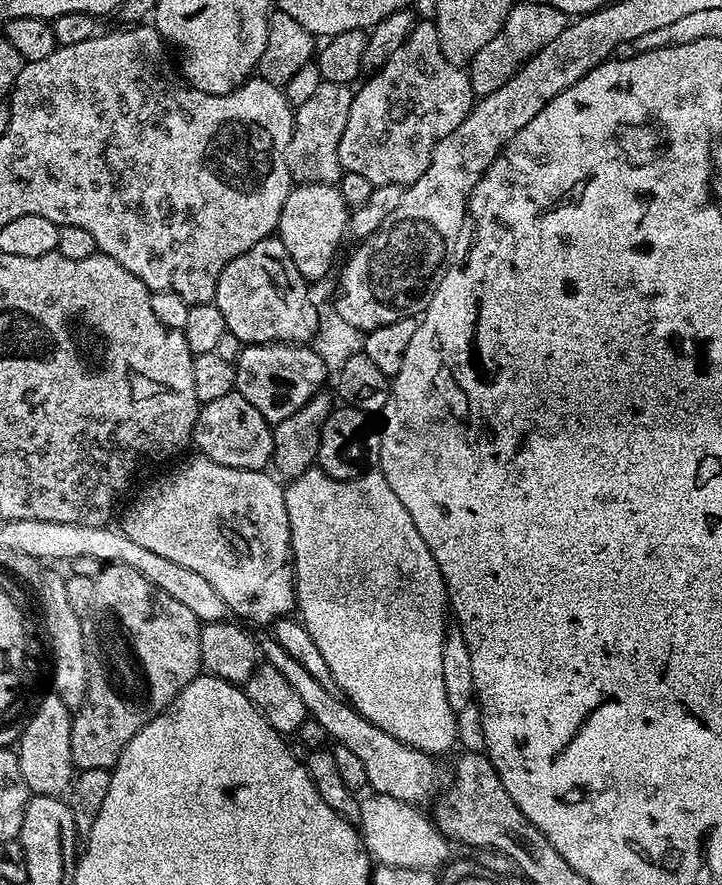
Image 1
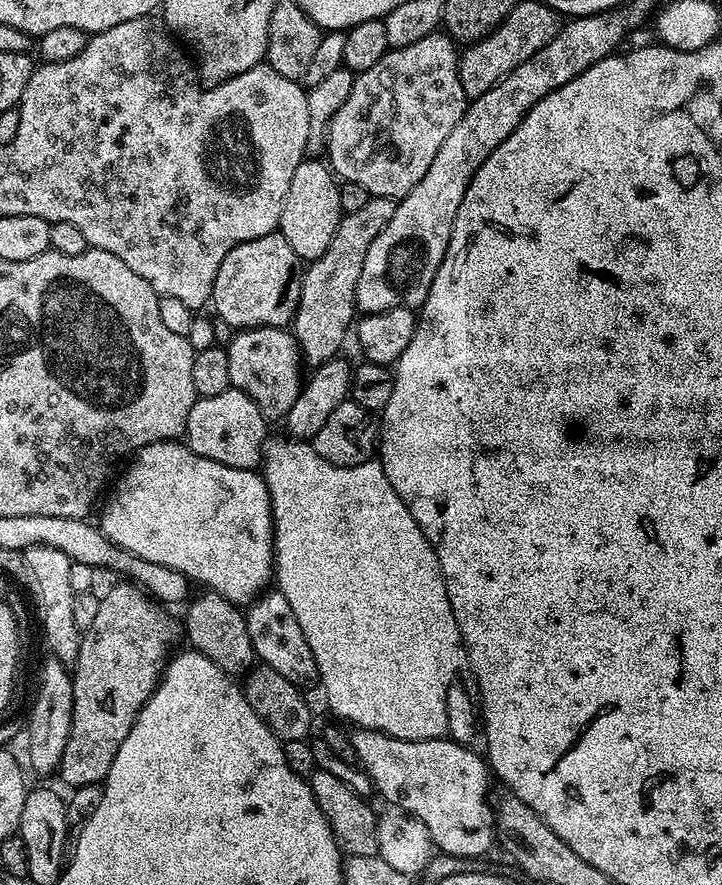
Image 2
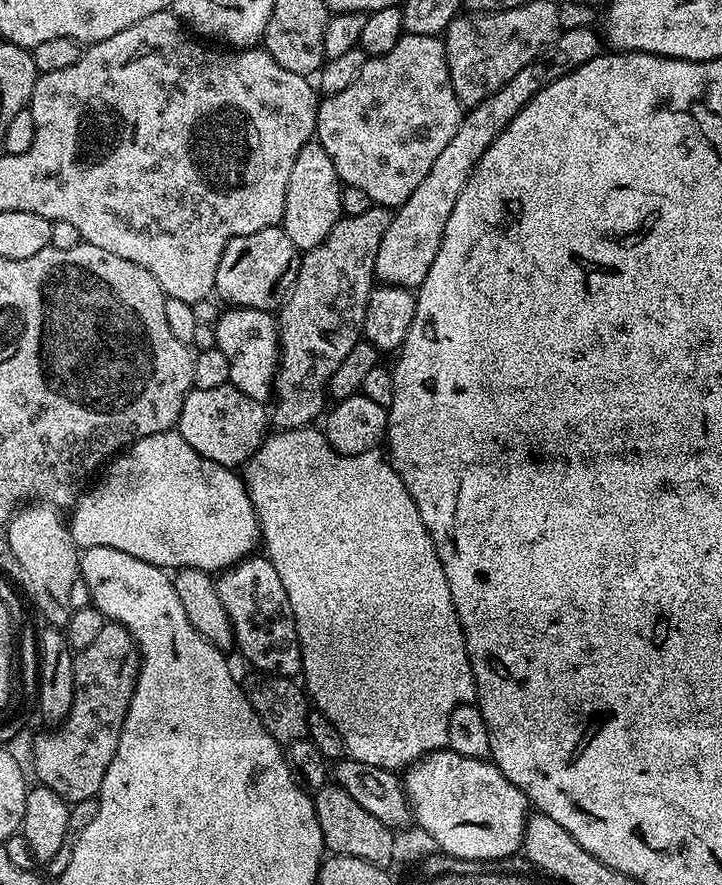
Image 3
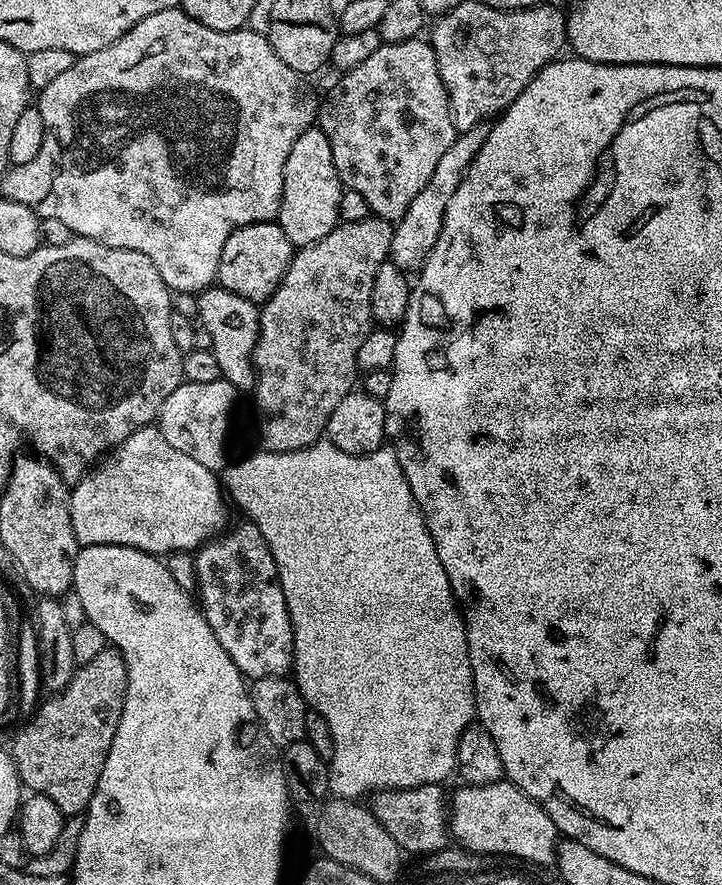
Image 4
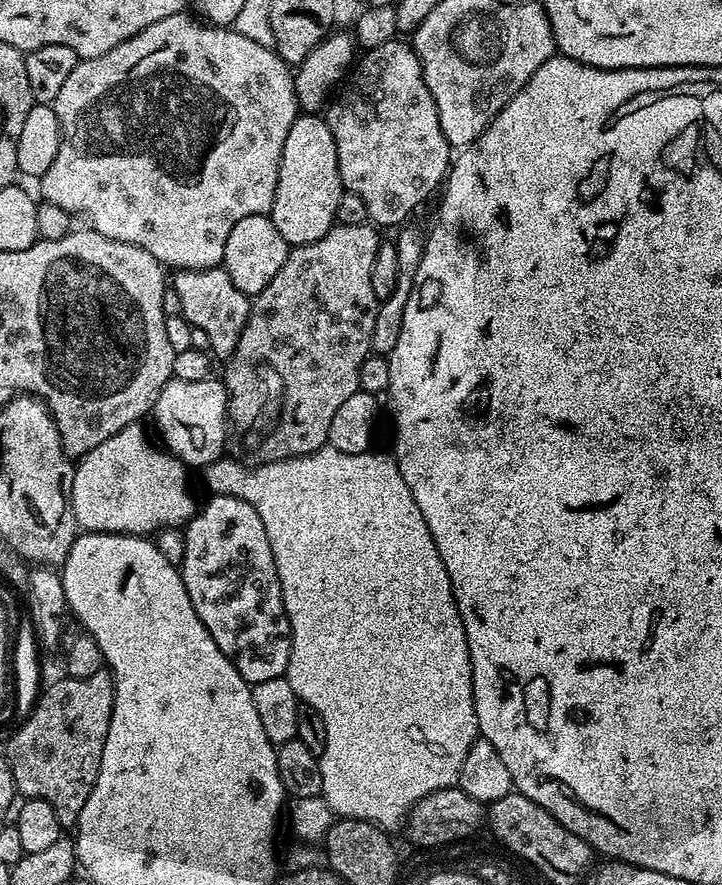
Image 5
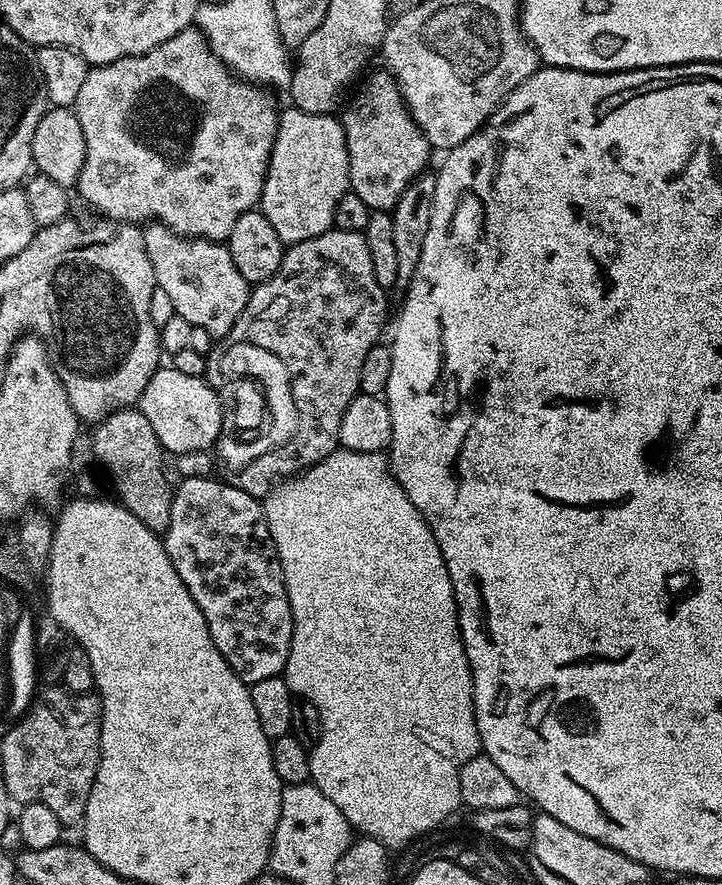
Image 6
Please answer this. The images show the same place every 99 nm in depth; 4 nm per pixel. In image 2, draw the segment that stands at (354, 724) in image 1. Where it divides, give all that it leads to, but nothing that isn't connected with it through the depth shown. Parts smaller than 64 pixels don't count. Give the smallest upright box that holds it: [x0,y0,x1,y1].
[351,728,497,856]

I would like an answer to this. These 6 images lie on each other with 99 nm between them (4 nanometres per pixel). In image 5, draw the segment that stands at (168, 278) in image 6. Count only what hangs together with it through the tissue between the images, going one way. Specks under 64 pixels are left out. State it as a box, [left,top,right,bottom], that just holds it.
[170,266,252,358]

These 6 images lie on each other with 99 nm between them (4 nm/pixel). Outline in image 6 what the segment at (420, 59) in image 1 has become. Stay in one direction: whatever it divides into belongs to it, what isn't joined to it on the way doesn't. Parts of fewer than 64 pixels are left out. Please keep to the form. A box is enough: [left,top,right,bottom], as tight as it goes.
[342,70,430,212]

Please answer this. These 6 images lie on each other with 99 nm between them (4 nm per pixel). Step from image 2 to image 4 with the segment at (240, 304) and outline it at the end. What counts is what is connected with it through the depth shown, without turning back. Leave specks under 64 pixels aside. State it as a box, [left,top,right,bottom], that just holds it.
[216,223,294,302]

